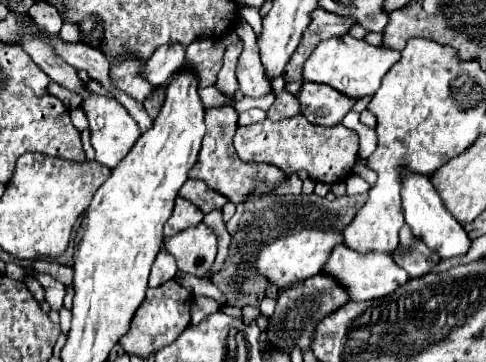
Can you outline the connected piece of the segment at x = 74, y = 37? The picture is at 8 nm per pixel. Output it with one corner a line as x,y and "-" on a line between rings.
64,21
60,33
58,33
64,41
84,41
86,37
80,31
80,23
72,23
72,21

